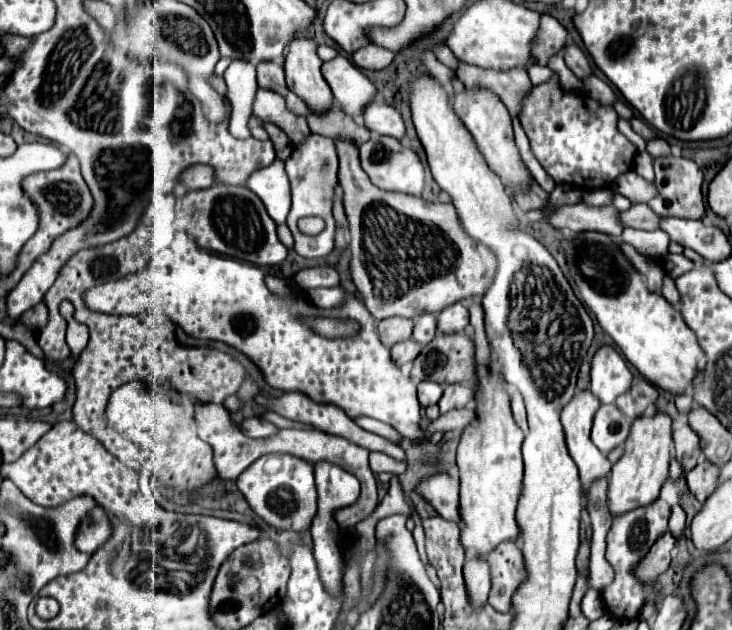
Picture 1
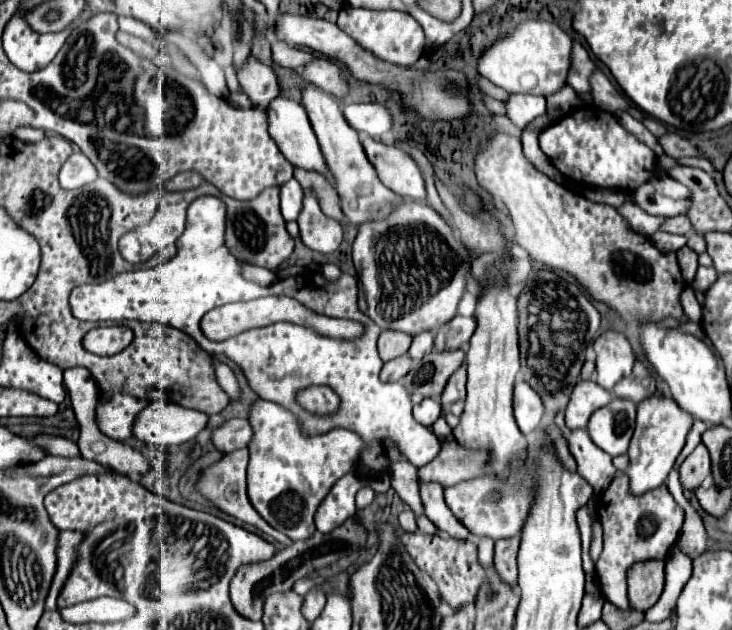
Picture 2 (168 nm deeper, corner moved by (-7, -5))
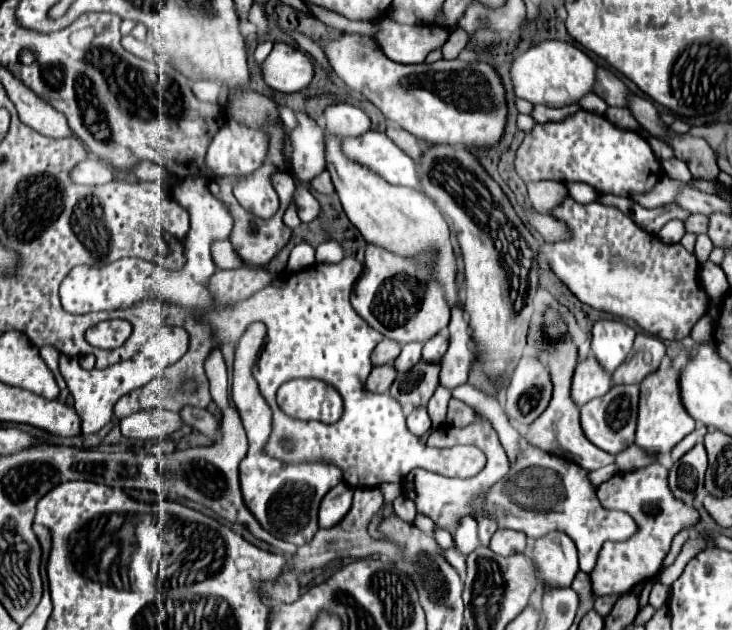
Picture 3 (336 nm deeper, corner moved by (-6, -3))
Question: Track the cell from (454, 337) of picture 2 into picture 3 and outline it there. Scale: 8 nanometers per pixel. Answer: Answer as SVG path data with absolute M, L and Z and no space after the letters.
M447 331L437 333L433 339L429 339L429 341L423 345L421 359L425 359L427 363L439 363L439 359L441 359L441 357L445 355L445 351L447 351L447 345L449 345Z

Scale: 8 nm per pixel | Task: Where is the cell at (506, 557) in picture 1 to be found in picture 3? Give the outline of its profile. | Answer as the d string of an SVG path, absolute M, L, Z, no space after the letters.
M499 529L489 543L489 549L497 555L513 555L525 551L525 533L513 531L513 529Z

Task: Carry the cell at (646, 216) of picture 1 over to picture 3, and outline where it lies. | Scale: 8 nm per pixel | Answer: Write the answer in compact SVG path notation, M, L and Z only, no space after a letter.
M691 215L691 217L685 221L685 227L687 227L687 231L691 231L691 233L707 233L709 217L707 217L707 215Z

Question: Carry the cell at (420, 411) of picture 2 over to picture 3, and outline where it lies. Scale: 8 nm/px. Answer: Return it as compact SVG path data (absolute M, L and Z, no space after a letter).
M419 407L419 409L413 409L407 417L407 427L413 435L417 437L423 437L425 433L429 433L431 429L431 419L427 415L427 409L425 407Z

